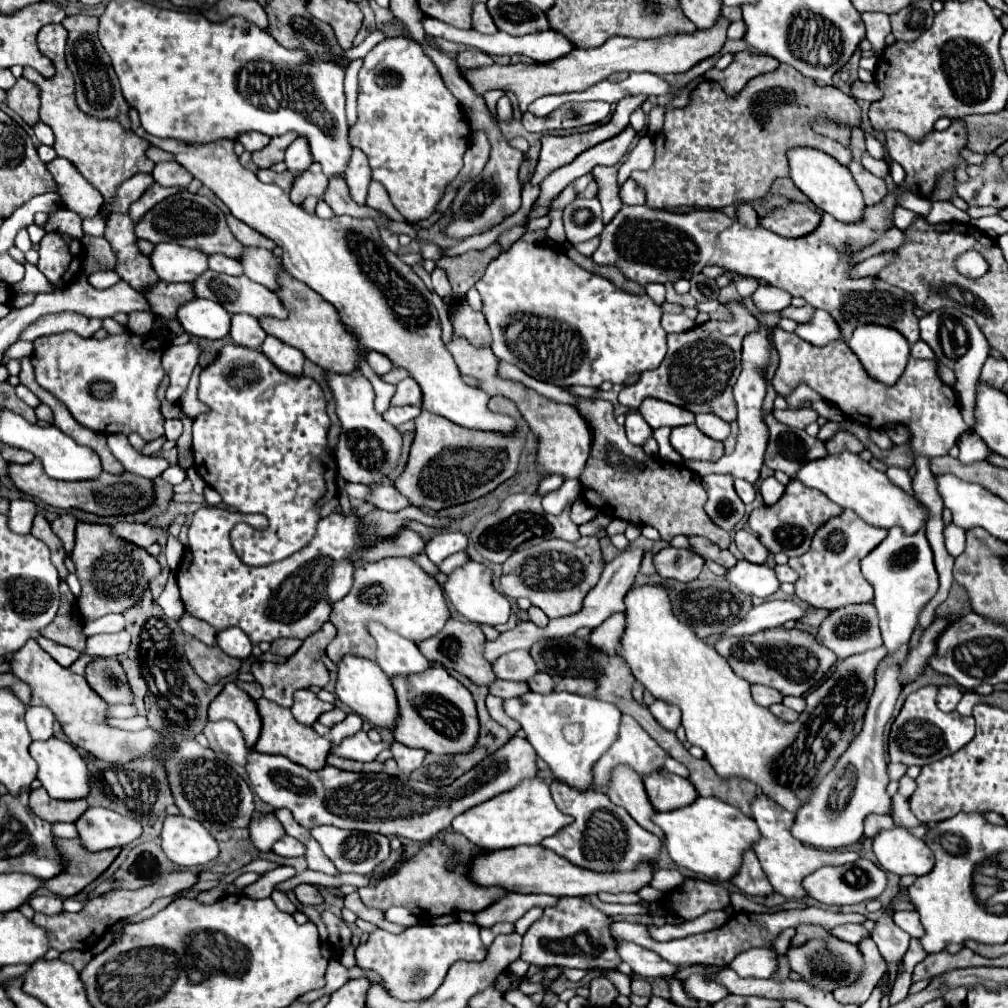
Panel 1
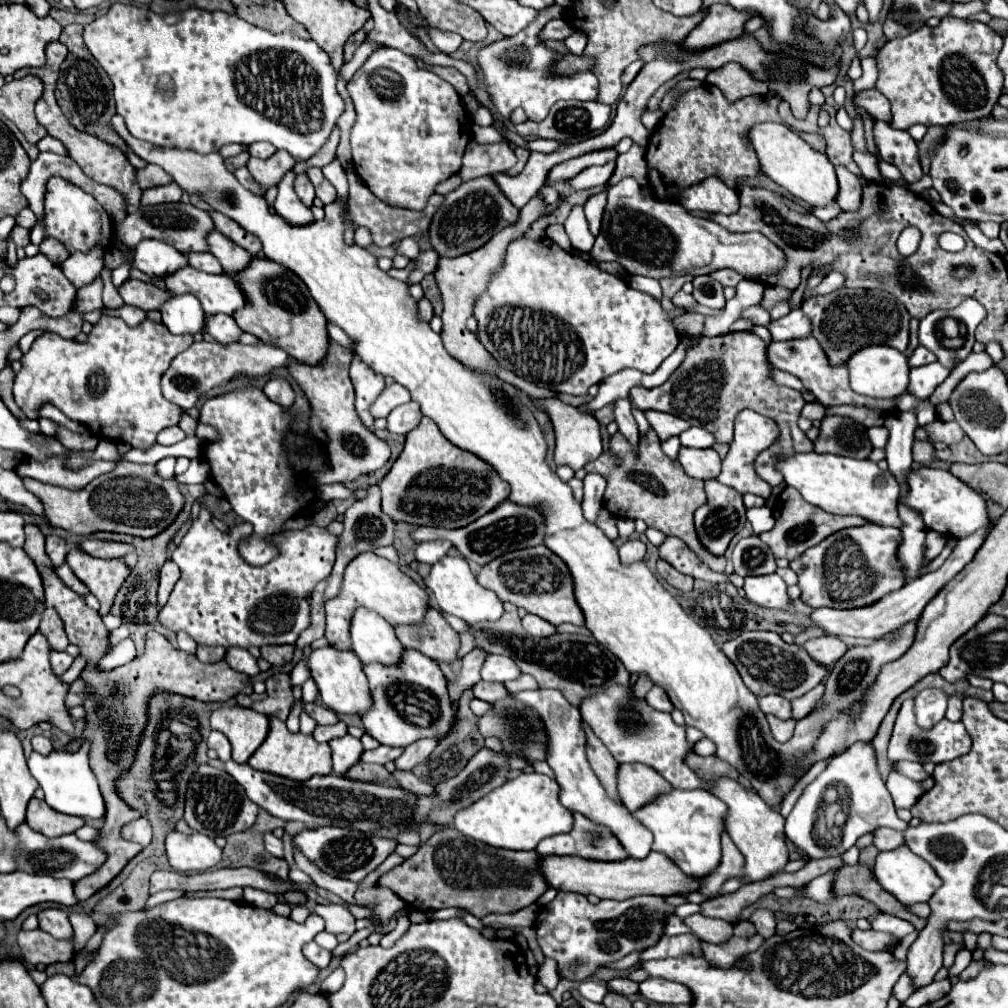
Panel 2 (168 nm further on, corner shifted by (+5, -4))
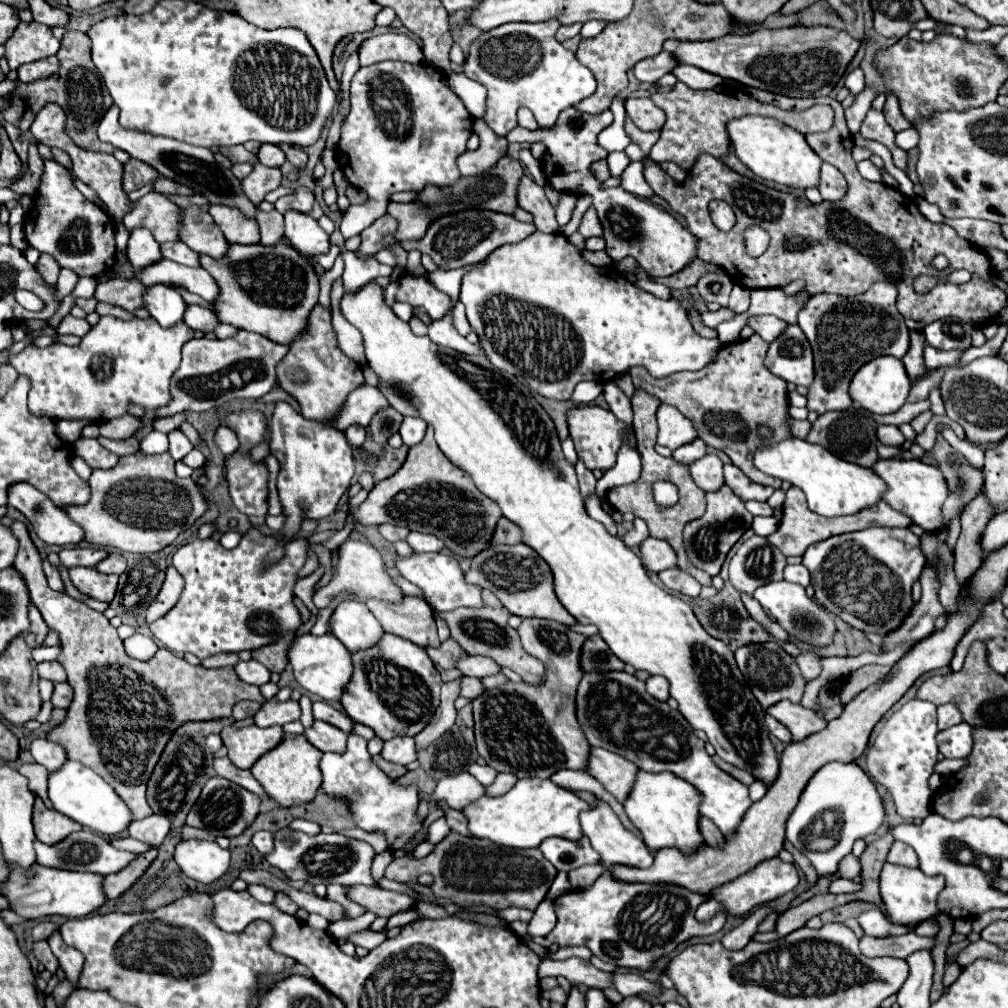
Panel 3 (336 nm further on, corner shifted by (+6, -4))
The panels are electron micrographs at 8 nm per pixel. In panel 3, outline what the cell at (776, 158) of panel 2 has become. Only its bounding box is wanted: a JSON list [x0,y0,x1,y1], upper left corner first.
[726,116,822,190]

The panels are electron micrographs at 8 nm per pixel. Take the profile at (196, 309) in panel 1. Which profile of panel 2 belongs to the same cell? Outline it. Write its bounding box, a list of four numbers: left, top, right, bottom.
[159,294,205,334]

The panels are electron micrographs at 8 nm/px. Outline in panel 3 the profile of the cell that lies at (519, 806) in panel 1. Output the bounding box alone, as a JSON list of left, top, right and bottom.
[462,778,586,849]

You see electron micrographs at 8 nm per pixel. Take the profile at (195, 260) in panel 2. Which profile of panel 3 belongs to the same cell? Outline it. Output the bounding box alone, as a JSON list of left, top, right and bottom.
[162,242,200,268]

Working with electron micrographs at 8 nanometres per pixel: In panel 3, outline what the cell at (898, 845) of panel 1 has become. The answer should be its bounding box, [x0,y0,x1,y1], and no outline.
[880,862,944,926]

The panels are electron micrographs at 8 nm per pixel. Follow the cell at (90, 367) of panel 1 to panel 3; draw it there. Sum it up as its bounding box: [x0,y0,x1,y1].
[10,316,194,442]

